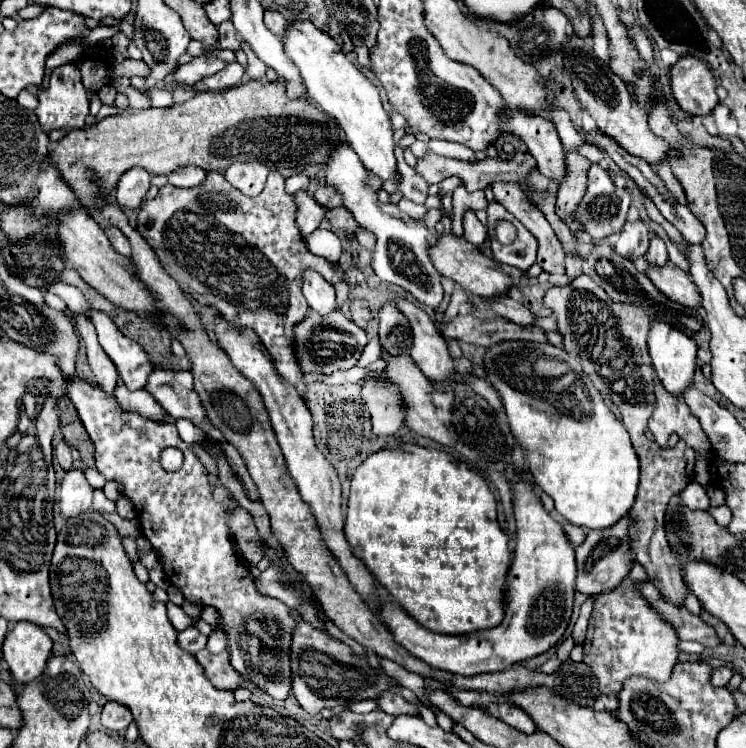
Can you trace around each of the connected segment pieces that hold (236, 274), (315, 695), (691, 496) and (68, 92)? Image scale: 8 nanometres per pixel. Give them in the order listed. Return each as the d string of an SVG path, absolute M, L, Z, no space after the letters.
M271 170L263 192L257 198L249 198L233 188L221 172L209 172L205 182L195 188L177 188L177 186L163 186L155 198L149 198L141 204L137 214L137 230L155 250L159 262L167 274L179 284L179 288L195 298L205 306L213 306L223 318L235 322L237 330L253 330L263 346L269 350L273 360L277 362L277 372L281 378L289 380L301 398L305 400L307 386L303 382L303 370L295 358L295 334L293 328L307 316L305 296L301 294L303 272L315 270L323 278L331 280L337 290L339 302L347 302L349 288L343 282L341 270L333 270L329 262L321 256L315 256L307 250L303 236L295 224L295 198L293 194L285 192L285 178Z
M301 616L293 632L291 670L293 670L293 696L299 700L301 708L307 710L309 714L319 714L325 708L349 706L359 700L375 700L383 692L389 692L393 684L399 686L399 680L387 676L381 664L377 668L369 664L367 670L367 660L355 654L351 646L329 636L323 630L313 628L311 624L303 622Z
M689 482L687 488L681 492L681 502L691 510L707 510L709 508L709 496L705 488L697 482Z
M65 64L61 68L55 68L51 74L51 84L45 90L39 90L37 94L37 108L35 114L39 118L39 124L45 132L59 128L59 130L71 130L71 128L85 128L87 116L89 116L89 98L81 84L81 74L75 64Z

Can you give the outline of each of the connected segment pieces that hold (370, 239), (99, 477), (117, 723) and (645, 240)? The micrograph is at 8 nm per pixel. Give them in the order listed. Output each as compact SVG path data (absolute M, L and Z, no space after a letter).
M357 228L357 230L353 232L353 236L357 238L357 242L359 242L361 246L365 246L367 250L373 250L373 246L375 246L375 234L373 234L373 232L369 232L369 230L365 230L365 228Z
M85 468L85 476L93 488L103 488L105 486L105 476L97 472L97 468Z
M107 700L105 702L103 712L101 712L101 724L107 730L121 732L131 724L131 720L133 720L133 716L131 716L131 712L129 712L129 708L125 704L115 702L115 700Z
M637 220L633 224L625 222L621 232L617 234L615 252L625 256L625 258L639 258L647 252L647 248L649 248L649 228L647 228L647 224L643 224L641 220Z

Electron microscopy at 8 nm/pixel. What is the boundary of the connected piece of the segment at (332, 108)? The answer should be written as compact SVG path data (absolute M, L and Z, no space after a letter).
M295 22L287 26L283 44L287 56L301 70L309 100L315 102L319 110L335 118L335 122L345 132L347 142L361 158L363 166L381 180L391 180L399 184L393 124L389 114L383 110L379 90L375 88L375 84L361 74L361 70L341 52L341 46L331 36L315 28L311 22Z

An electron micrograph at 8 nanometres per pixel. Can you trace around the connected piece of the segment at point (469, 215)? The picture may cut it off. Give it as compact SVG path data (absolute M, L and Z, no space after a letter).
M465 212L463 228L465 228L465 240L471 242L477 248L487 240L487 228L475 218L473 212Z

